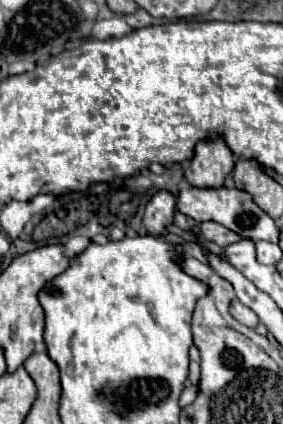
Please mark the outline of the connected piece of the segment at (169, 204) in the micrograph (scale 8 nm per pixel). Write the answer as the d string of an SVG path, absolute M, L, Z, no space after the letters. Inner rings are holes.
M159 191L151 197L145 207L143 225L149 235L161 237L167 235L167 227L173 223L175 217L175 197L167 191Z

